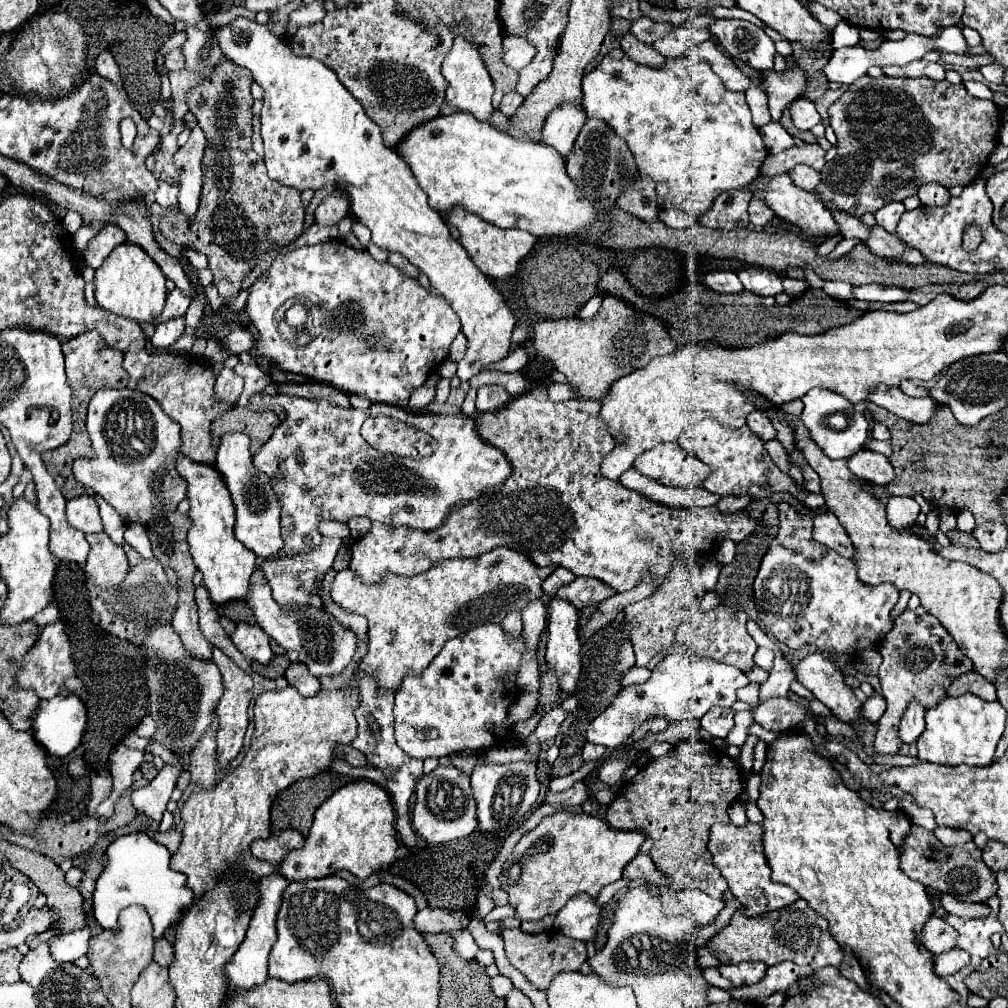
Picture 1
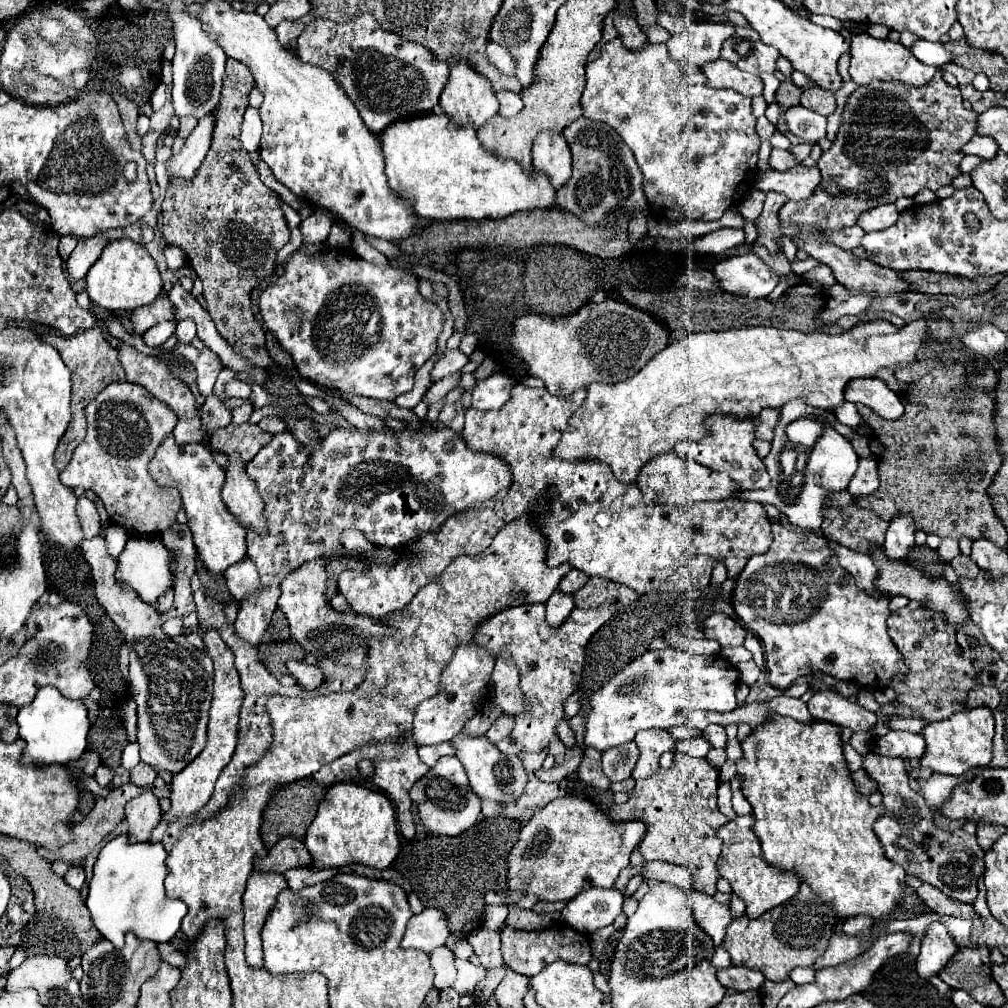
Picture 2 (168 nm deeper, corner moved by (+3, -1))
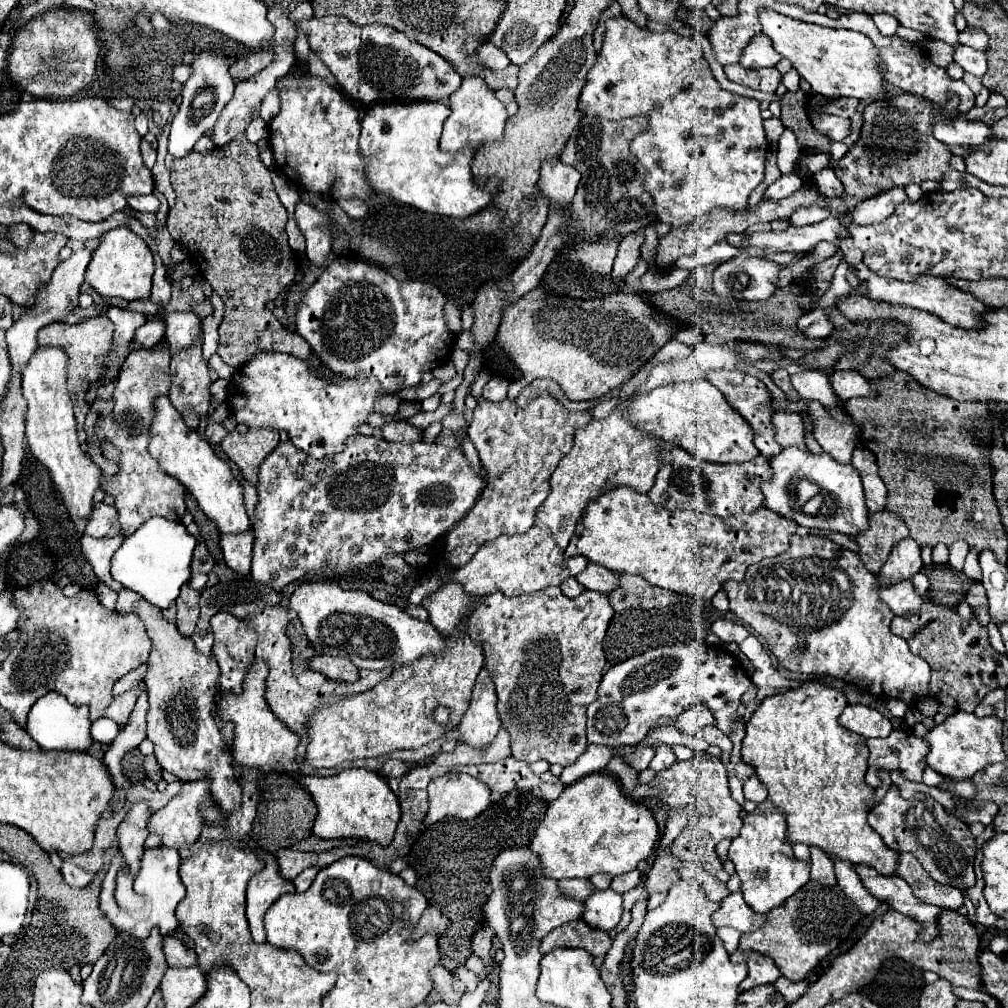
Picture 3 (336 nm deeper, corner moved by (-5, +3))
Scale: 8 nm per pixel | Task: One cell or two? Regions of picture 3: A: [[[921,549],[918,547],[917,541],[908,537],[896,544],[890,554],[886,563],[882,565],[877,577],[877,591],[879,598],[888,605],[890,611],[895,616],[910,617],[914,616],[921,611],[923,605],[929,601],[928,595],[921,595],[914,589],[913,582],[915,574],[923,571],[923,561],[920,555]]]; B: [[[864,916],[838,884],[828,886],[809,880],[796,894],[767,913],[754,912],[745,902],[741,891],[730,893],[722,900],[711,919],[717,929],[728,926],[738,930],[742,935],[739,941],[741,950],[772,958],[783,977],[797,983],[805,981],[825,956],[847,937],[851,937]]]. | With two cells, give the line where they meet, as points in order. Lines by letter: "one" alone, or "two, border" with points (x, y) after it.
A: two, border (910, 581), (900, 580), (889, 586), (878, 586)
B: two, border (767, 913), (765, 922), (760, 927), (754, 931), (741, 933)

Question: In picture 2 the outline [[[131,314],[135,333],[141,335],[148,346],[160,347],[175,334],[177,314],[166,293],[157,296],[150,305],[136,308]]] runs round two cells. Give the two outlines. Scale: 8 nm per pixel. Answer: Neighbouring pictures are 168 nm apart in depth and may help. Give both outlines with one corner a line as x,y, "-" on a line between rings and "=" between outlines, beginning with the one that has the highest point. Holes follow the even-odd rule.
166,293
157,296
154,302
148,306
141,306
132,311
131,321
135,333
143,335
146,330
156,326
163,321
177,321
177,314
174,310
174,304
170,302
=
163,321
143,333
143,341
151,347
160,347
175,334
177,321

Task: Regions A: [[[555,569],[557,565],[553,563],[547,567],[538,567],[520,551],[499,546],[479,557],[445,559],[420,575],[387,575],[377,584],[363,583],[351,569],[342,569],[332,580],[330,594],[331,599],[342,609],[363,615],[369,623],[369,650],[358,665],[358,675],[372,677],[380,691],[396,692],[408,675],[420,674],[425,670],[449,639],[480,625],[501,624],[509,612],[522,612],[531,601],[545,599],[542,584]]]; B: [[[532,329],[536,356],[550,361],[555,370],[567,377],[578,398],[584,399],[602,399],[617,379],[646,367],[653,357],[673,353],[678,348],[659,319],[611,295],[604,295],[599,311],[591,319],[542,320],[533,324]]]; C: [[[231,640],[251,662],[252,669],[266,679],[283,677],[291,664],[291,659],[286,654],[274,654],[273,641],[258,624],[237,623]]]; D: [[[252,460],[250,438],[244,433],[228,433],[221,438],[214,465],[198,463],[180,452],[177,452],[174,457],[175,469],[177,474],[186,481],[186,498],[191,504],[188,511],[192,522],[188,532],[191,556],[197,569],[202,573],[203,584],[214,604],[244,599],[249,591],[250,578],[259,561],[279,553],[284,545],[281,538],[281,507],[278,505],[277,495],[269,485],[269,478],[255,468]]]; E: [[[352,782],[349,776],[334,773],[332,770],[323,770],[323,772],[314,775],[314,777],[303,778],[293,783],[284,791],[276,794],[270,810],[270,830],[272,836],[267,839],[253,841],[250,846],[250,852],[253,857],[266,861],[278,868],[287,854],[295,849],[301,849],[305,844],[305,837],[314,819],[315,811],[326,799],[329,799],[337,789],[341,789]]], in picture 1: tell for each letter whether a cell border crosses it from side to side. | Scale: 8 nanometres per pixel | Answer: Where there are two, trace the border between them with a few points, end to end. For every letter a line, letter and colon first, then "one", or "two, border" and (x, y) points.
A: one
B: one
C: two, border (274, 654), (266, 662), (262, 663), (257, 660), (251, 662)
D: two, border (214, 465), (232, 502), (235, 520), (233, 524), (234, 535), (250, 548), (259, 560)
E: two, border (272, 834), (286, 828), (295, 828), (305, 836)

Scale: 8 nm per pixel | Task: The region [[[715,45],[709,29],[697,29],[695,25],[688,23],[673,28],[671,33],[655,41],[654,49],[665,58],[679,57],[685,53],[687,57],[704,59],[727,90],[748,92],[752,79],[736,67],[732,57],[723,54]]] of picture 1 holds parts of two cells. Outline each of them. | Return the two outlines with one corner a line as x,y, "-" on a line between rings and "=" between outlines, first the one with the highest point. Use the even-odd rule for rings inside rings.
686,24
675,27
664,38
655,41
654,49
657,49
663,57
679,57
689,52
691,48
701,43
712,40
713,36
709,29
697,29
695,25
=
715,39
707,40
696,48
691,48
686,56
704,59
727,90
748,92
753,83
752,79
736,67
732,57
723,54
715,45

